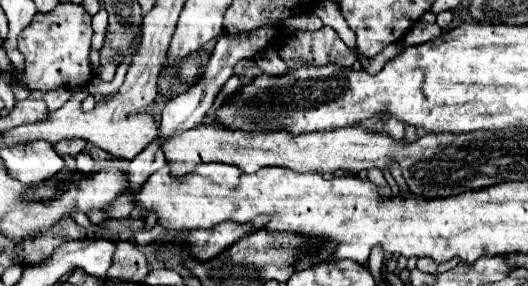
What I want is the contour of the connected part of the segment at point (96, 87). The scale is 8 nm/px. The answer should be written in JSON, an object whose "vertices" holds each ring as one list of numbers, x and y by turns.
{"vertices":[[131,55,125,56,124,62,117,68,115,77,111,82,105,82,98,76,94,76,92,78,92,81,87,86,87,89,89,93,95,97,96,103,100,101,100,98,96,98,96,96,107,96,110,94,114,94,119,90,124,82,125,75,131,63,131,57]]}

